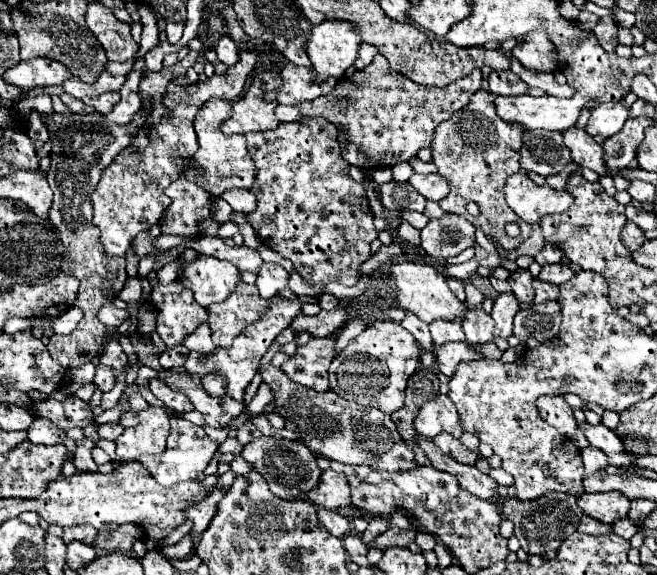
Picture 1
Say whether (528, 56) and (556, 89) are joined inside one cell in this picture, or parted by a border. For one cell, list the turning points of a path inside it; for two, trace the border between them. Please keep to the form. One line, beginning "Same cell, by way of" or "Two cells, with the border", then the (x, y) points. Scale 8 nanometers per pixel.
Two cells, with the border (511, 58), (514, 58), (516, 61), (519, 61), (521, 63), (521, 66), (525, 67), (525, 70), (536, 73), (553, 73)

